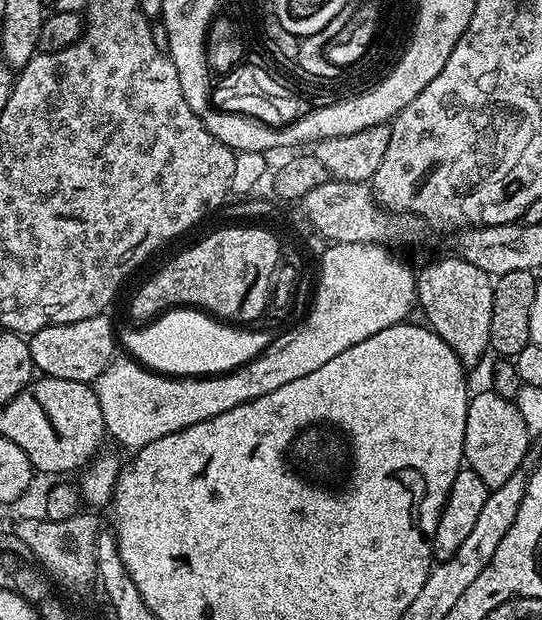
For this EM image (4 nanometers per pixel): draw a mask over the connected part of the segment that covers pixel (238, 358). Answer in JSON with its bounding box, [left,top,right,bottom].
[119,308,274,377]

